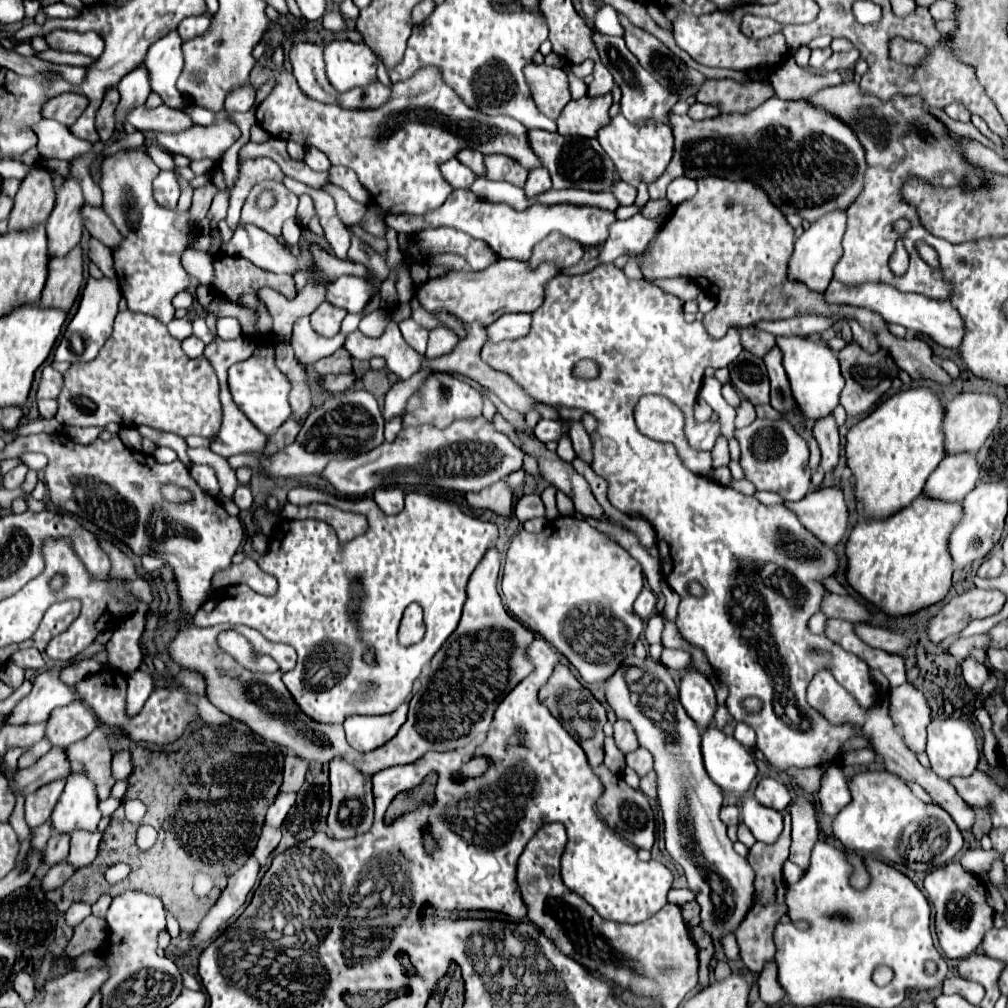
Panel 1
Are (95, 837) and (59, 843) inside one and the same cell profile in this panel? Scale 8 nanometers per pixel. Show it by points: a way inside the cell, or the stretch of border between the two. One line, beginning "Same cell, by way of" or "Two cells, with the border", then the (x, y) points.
Two cells, with the border (66, 860), (66, 858), (68, 858), (68, 854), (70, 851), (71, 833)

